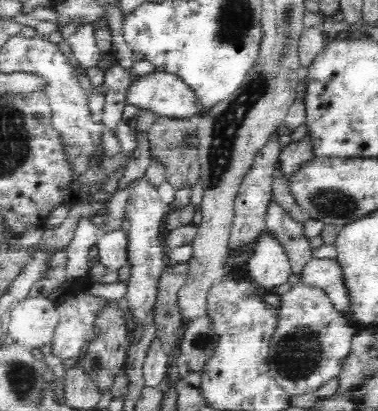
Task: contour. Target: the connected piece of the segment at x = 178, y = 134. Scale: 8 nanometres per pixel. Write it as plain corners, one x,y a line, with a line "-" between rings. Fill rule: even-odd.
155,116
148,130
150,153
153,161
163,164
166,168
166,180
179,189
187,183
194,187
200,182
200,162
198,161
199,138
197,138
196,120
178,120
163,116

